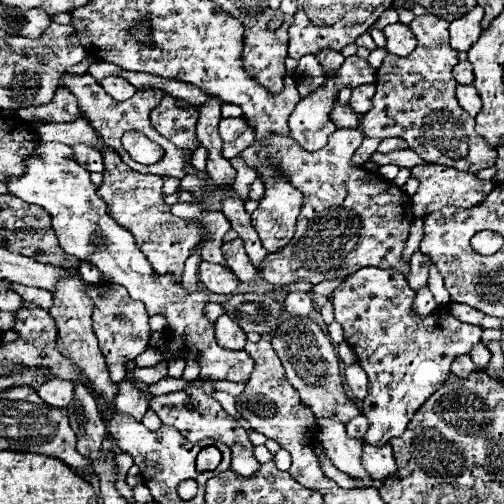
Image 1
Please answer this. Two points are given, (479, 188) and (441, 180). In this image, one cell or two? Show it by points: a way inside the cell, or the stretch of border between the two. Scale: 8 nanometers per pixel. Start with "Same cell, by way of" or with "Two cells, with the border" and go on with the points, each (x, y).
Same cell, by way of (460, 186)

